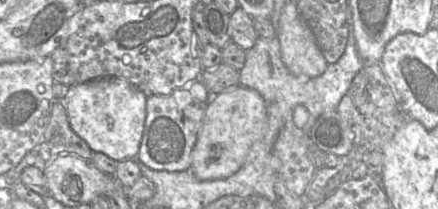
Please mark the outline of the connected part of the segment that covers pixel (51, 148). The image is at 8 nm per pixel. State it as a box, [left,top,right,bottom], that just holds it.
[34,98,93,163]

